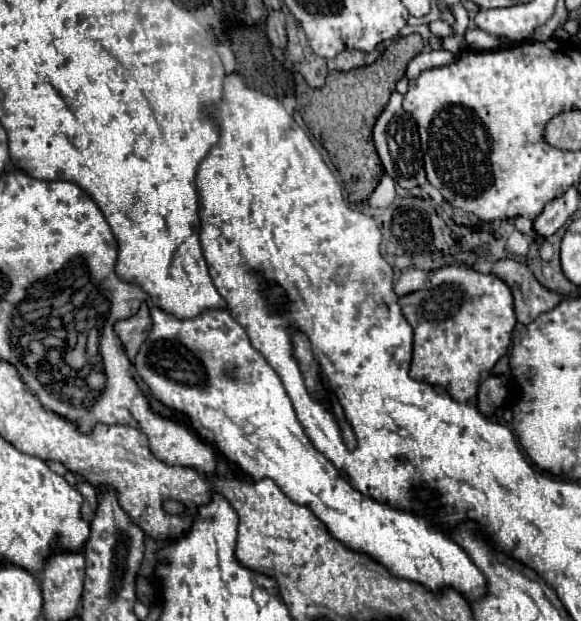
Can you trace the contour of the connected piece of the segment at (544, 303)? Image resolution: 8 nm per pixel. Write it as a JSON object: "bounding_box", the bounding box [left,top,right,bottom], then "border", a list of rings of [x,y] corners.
{"bounding_box":[493,260,563,324],"border":[[[499,260],[493,268],[493,274],[511,288],[515,298],[515,314],[521,324],[533,322],[539,314],[545,314],[563,302],[563,296],[545,288],[533,276],[527,264],[517,260]]]}

